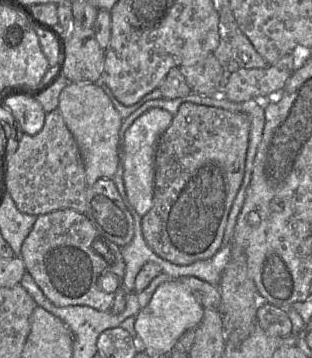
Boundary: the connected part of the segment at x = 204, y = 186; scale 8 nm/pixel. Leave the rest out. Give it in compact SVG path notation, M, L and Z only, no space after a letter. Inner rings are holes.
M183 103L173 116L167 130L158 140L155 153L154 198L151 209L142 216L142 231L147 245L161 258L178 265L188 265L198 260L212 258L222 246L225 227L233 201L241 187L245 173L246 154L250 134L250 119L240 112L233 112L220 108Z

